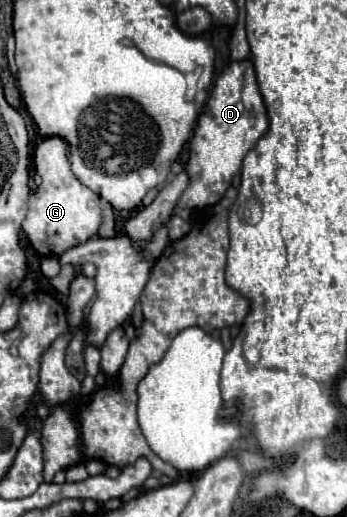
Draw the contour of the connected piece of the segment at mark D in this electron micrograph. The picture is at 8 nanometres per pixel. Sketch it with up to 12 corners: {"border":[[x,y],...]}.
{"border":[[251,59],[215,81],[179,207],[215,205],[269,119]]}

